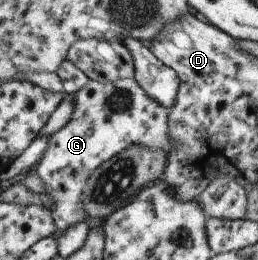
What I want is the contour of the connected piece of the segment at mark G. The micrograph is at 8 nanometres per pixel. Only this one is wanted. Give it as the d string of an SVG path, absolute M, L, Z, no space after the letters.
M134 77L103 83L89 80L83 89L73 94L73 99L75 109L71 121L51 135L47 151L33 169L53 202L50 212L57 226L51 235L53 239L59 239L71 225L84 222L88 216L83 209L81 194L86 180L104 161L129 146L160 149L167 156L173 149L173 141L169 139L167 109L151 99Z

